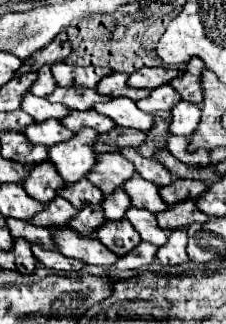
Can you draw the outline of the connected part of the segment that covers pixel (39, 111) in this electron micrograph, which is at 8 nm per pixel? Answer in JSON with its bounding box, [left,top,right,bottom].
[21,93,69,123]

